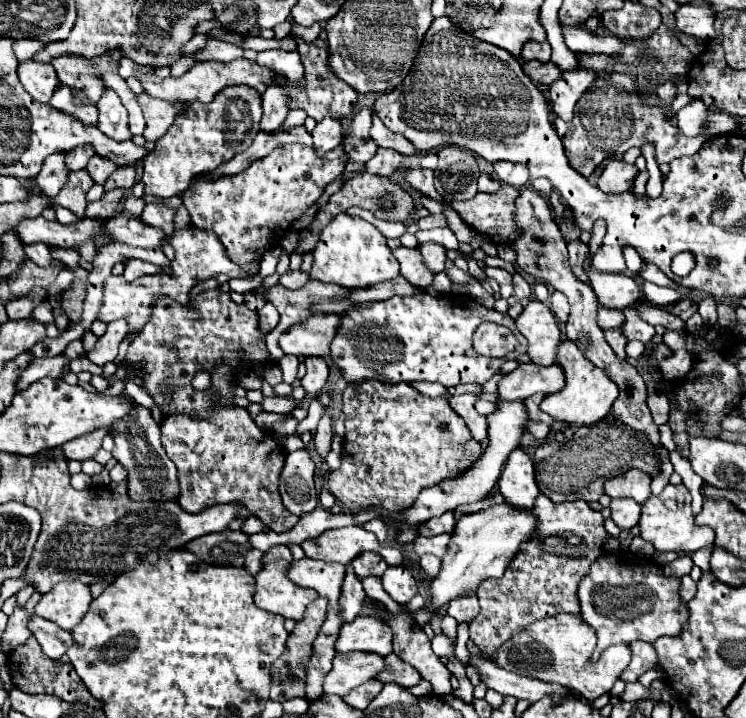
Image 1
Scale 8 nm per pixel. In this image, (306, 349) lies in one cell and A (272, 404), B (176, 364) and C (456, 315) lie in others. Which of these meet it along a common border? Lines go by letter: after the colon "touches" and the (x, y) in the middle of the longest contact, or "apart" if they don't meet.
A: apart
B: touches (292, 354)
C: touches (336, 334)

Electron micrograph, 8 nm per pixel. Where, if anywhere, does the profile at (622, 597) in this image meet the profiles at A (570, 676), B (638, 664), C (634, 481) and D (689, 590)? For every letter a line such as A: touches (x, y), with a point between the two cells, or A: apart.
A: touches (596, 640)
B: touches (642, 640)
C: apart
D: touches (680, 593)

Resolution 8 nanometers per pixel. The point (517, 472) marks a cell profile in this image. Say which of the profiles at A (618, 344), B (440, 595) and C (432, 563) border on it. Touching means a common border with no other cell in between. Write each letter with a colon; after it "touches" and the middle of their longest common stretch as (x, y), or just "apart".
A: apart
B: touches (518, 507)
C: apart

